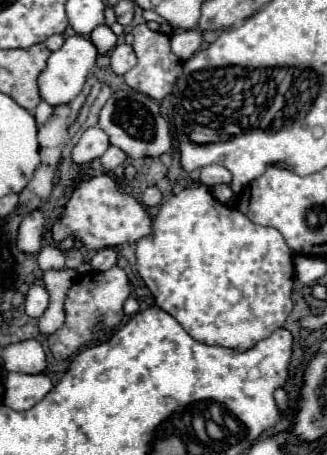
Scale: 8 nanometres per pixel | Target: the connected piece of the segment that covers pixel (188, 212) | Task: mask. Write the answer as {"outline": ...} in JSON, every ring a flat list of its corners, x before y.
{"outline":[[201,184,185,188,161,204,153,220,153,236,135,244,137,272,153,294,155,304,171,314,191,338,209,346,245,352,285,324,293,310,293,260,289,246,275,228,253,224,237,208,215,200,211,190]]}

